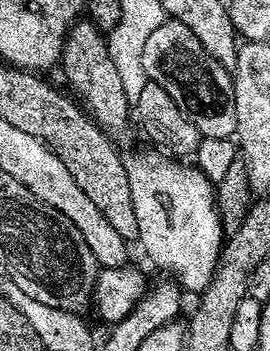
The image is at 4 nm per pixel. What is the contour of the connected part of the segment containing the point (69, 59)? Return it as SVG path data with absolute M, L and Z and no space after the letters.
M90 20L76 21L63 39L62 66L68 84L76 90L74 93L78 101L95 119L95 123L107 131L108 135L116 136L115 134L121 133L126 128L127 121L130 118L132 121L133 106L125 96L121 72L117 72L117 64L113 64L104 31L99 30Z

